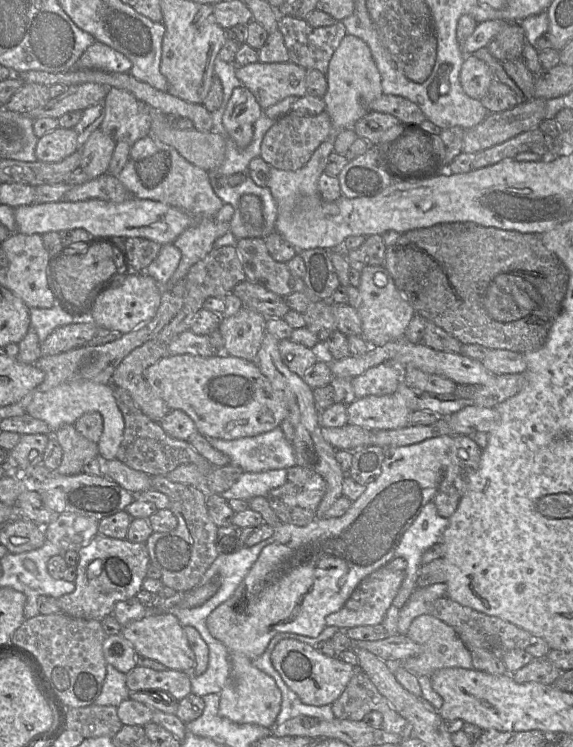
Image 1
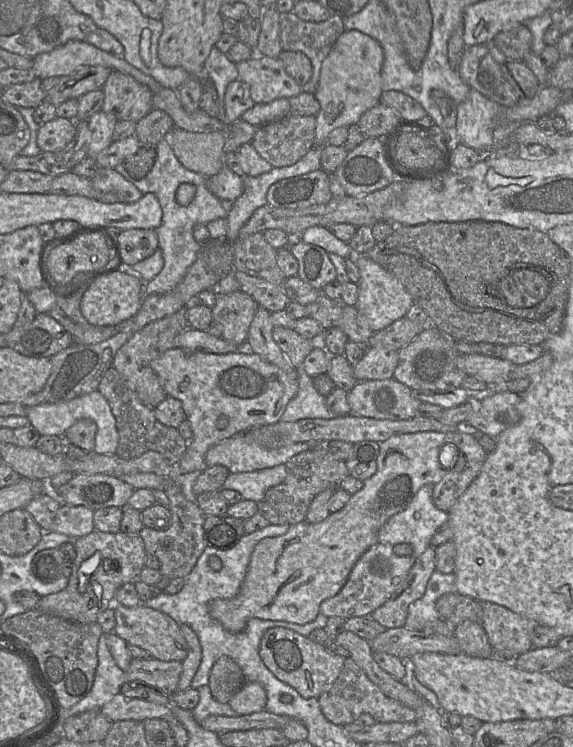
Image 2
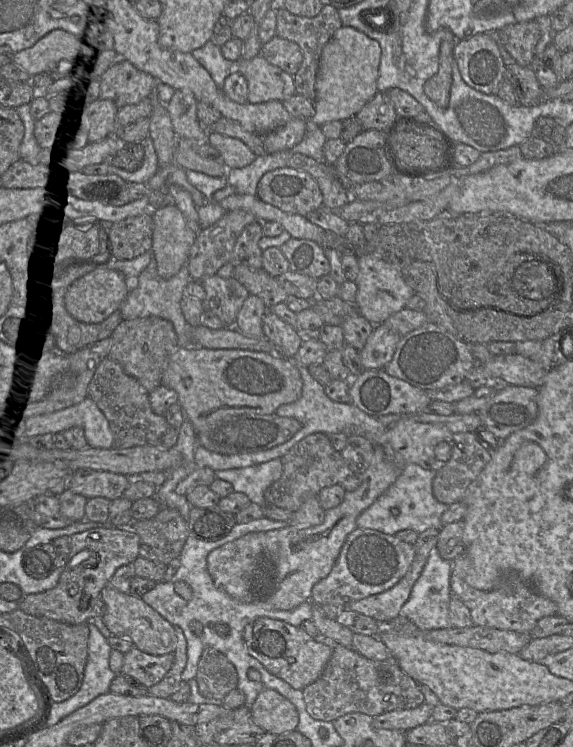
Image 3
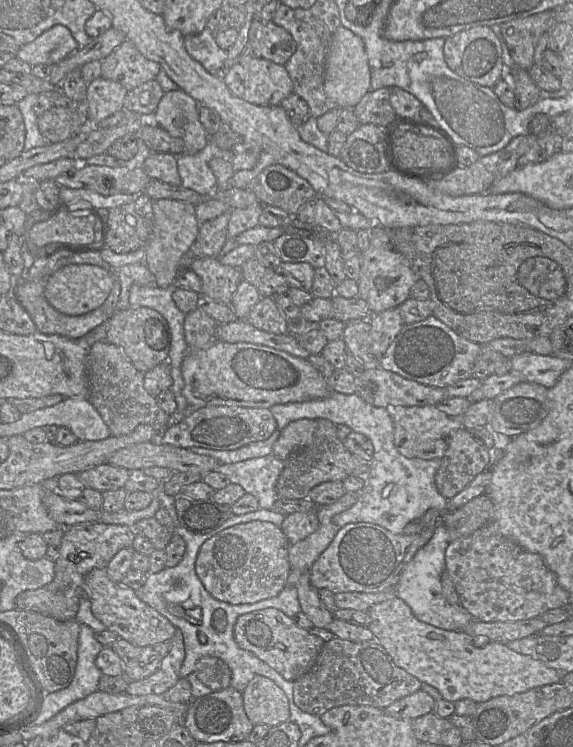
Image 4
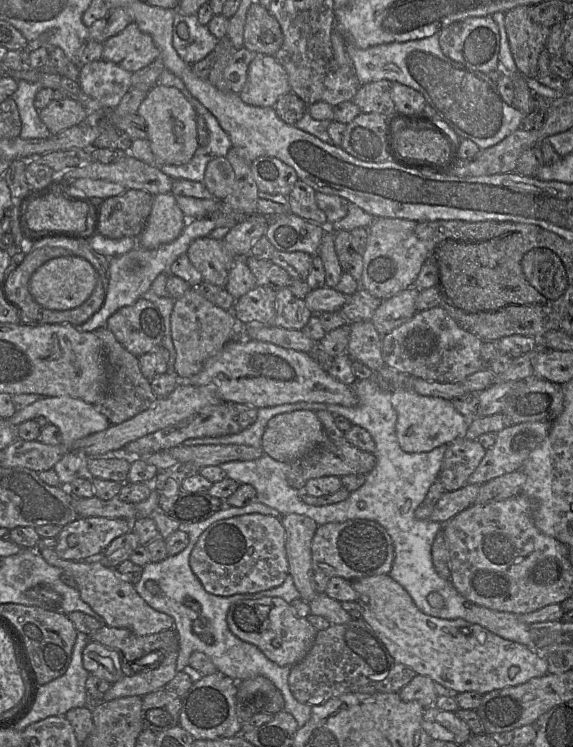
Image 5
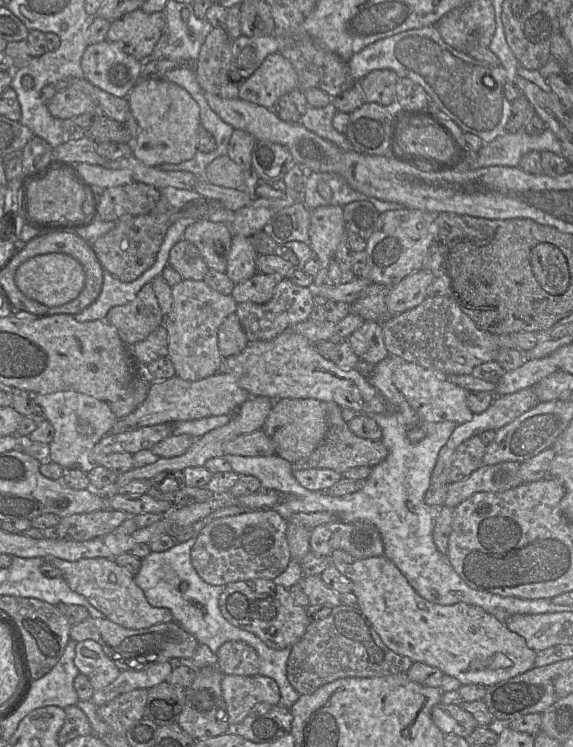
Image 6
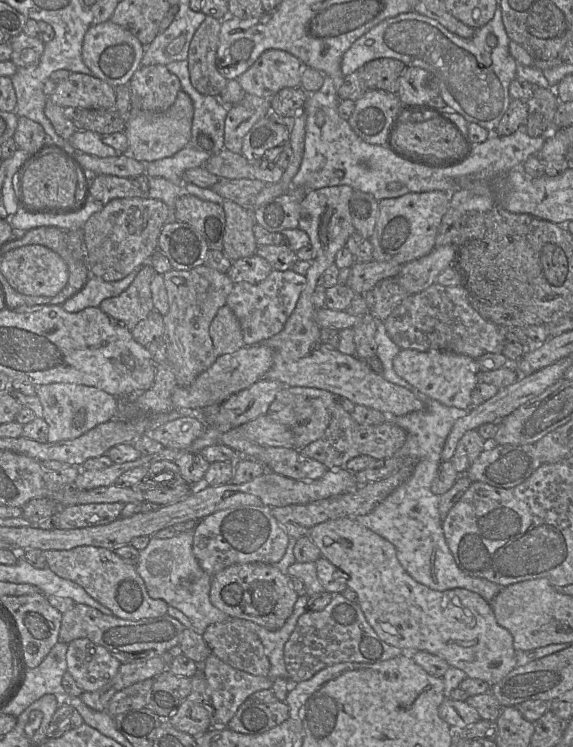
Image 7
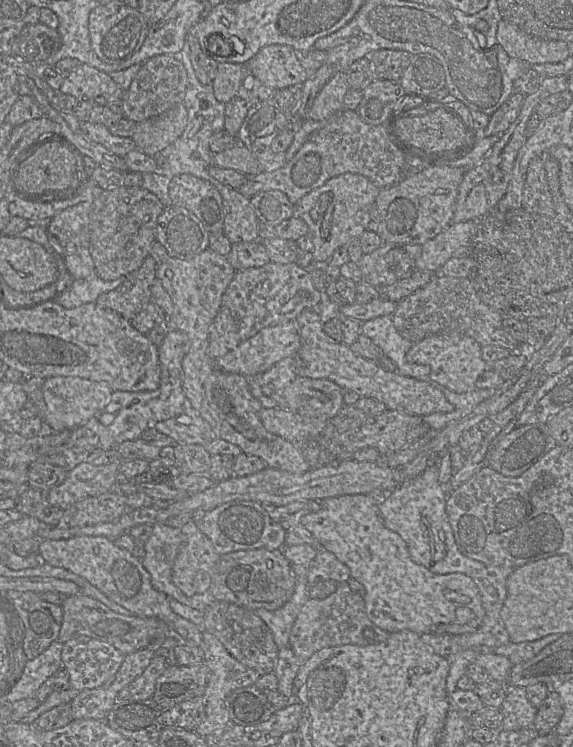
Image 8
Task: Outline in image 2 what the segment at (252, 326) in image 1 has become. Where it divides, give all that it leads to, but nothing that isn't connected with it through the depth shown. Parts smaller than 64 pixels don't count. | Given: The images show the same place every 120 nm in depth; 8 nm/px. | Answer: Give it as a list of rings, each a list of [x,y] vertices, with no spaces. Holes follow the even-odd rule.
[[[241,290],[215,293],[215,297],[211,312],[213,319],[221,325],[222,338],[236,347],[245,348],[248,330],[259,305]]]

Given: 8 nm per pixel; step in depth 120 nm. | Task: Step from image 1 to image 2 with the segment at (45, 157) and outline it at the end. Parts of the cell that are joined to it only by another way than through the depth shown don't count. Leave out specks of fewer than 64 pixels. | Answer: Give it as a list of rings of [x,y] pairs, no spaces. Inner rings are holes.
[[[56,117],[39,126],[37,145],[42,152],[54,152],[64,148],[75,136],[76,122]]]

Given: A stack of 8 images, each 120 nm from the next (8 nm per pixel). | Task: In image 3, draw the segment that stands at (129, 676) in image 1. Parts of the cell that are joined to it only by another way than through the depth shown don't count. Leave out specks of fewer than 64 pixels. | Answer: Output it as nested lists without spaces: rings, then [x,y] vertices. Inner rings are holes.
[[[136,647],[124,654],[122,674],[150,688],[159,683],[173,665],[174,654],[155,656]]]

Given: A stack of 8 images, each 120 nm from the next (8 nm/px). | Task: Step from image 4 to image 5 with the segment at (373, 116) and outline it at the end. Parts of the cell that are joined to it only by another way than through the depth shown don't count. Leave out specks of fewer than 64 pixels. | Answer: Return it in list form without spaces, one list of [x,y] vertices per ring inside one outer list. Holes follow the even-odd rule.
[[[389,80],[361,85],[352,101],[361,113],[377,113],[386,117],[385,122],[392,121],[399,113],[392,98],[394,85]]]

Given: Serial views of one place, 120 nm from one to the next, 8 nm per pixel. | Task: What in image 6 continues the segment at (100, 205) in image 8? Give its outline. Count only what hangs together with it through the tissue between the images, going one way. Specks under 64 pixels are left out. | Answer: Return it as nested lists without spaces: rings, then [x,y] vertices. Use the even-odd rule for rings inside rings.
[[[169,205],[164,212],[119,218],[110,231],[91,244],[102,268],[123,282],[136,280],[154,264],[168,227],[176,221],[176,213],[177,209]]]

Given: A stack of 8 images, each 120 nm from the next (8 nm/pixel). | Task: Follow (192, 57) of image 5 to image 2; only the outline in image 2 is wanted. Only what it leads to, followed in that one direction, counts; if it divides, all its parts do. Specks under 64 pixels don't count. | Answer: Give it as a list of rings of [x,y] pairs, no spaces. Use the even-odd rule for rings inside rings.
[[[214,46],[204,64],[208,79],[213,82],[218,94],[218,108],[219,103],[225,103],[225,91],[227,85],[238,79],[238,71],[235,63],[231,62],[226,54],[222,53],[216,46]]]

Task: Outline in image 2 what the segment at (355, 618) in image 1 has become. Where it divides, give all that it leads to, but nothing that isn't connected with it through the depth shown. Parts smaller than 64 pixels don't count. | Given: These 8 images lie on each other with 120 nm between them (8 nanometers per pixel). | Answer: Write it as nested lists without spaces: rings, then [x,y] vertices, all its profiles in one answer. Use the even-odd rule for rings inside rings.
[[[378,542],[370,547],[356,562],[339,593],[321,603],[320,613],[327,618],[338,616],[344,620],[370,616],[402,586],[414,562],[415,559],[412,555],[398,556],[394,553],[392,545]]]

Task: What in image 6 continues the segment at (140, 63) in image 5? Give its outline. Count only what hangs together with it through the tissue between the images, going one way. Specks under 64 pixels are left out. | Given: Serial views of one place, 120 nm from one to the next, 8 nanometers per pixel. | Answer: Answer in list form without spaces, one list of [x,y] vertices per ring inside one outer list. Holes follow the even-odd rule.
[[[139,8],[111,22],[106,39],[143,62],[152,53],[165,27],[168,28],[165,12],[145,13]]]

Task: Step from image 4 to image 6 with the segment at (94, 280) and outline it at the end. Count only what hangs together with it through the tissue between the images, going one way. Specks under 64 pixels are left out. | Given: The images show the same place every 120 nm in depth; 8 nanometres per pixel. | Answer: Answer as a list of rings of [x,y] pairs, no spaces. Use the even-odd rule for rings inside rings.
[[[49,253],[34,256],[22,263],[16,271],[15,282],[28,298],[48,307],[57,307],[79,296],[85,285],[85,272],[82,265],[70,255]]]

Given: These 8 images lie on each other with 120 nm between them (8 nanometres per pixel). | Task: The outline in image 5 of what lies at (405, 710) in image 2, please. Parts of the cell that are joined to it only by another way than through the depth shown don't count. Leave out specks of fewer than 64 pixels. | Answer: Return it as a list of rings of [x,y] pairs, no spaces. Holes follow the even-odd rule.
[[[360,617],[318,631],[307,655],[290,668],[288,683],[293,696],[312,707],[348,693],[398,693],[414,676],[415,671],[396,662]]]

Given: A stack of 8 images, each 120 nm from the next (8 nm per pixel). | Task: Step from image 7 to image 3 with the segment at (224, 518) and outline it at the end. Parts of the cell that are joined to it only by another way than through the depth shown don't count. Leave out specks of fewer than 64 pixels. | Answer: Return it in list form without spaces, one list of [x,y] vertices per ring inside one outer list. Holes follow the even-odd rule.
[[[251,532],[213,549],[207,556],[207,569],[215,586],[241,602],[265,600],[273,590],[273,566],[265,557],[265,545],[265,532]]]

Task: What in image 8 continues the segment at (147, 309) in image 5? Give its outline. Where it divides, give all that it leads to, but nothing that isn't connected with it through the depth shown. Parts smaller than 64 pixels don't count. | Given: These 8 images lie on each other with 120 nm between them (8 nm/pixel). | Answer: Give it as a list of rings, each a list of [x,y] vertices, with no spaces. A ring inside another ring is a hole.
[[[148,255],[120,286],[101,294],[96,303],[131,321],[151,301],[151,286],[156,278],[156,270],[156,261]]]

